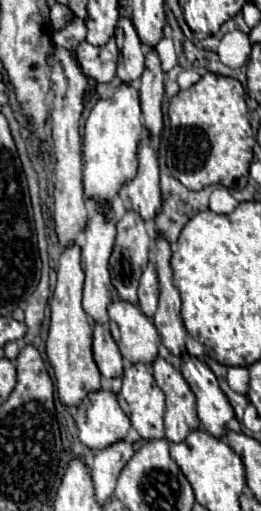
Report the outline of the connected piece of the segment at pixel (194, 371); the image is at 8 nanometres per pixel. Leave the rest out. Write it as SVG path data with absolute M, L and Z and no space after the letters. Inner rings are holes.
M187 351L179 355L177 369L197 397L197 413L201 427L215 437L223 437L227 431L227 421L233 417L233 409L223 391L219 389L215 373L207 367L205 361L189 355Z

